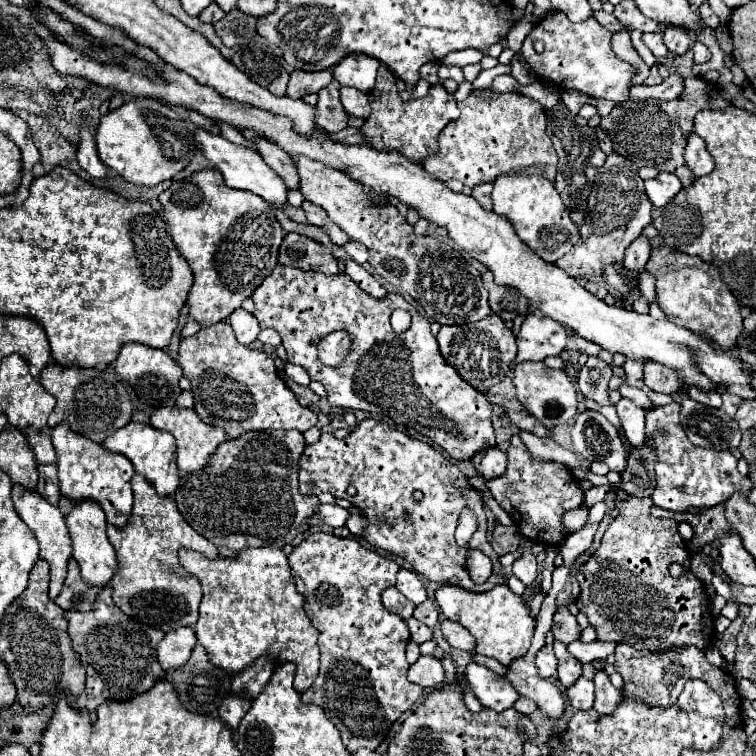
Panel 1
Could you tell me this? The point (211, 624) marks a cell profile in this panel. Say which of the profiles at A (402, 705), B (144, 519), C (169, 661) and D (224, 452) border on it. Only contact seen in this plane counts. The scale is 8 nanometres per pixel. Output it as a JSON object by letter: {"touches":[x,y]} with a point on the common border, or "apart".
{"A":{"touches":[310,620]},"B":{"touches":[195,575]},"C":{"touches":[195,635]},"D":{"touches":[250,547]}}

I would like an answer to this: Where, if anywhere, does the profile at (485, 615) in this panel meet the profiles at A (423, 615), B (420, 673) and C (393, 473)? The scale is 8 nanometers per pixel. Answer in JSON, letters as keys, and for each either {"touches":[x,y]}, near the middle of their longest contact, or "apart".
{"A":{"touches":[437,608]},"B":"apart","C":{"touches":[470,589]}}

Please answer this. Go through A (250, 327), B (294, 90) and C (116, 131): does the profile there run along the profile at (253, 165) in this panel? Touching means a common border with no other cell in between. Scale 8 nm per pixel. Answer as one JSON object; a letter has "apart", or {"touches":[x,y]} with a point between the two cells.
{"A":"apart","B":"apart","C":{"touches":[194,137]}}

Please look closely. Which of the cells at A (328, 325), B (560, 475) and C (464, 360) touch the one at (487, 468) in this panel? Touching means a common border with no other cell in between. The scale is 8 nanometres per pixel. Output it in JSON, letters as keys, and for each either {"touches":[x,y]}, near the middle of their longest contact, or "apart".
{"A":{"touches":[483,449]},"B":{"touches":[503,472]},"C":"apart"}

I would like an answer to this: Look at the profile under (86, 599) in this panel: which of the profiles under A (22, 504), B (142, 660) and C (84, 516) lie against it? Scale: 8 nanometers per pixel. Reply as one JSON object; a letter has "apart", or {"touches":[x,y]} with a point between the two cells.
{"A":{"touches":[65,578]},"B":{"touches":[86,611]},"C":{"touches":[81,575]}}

